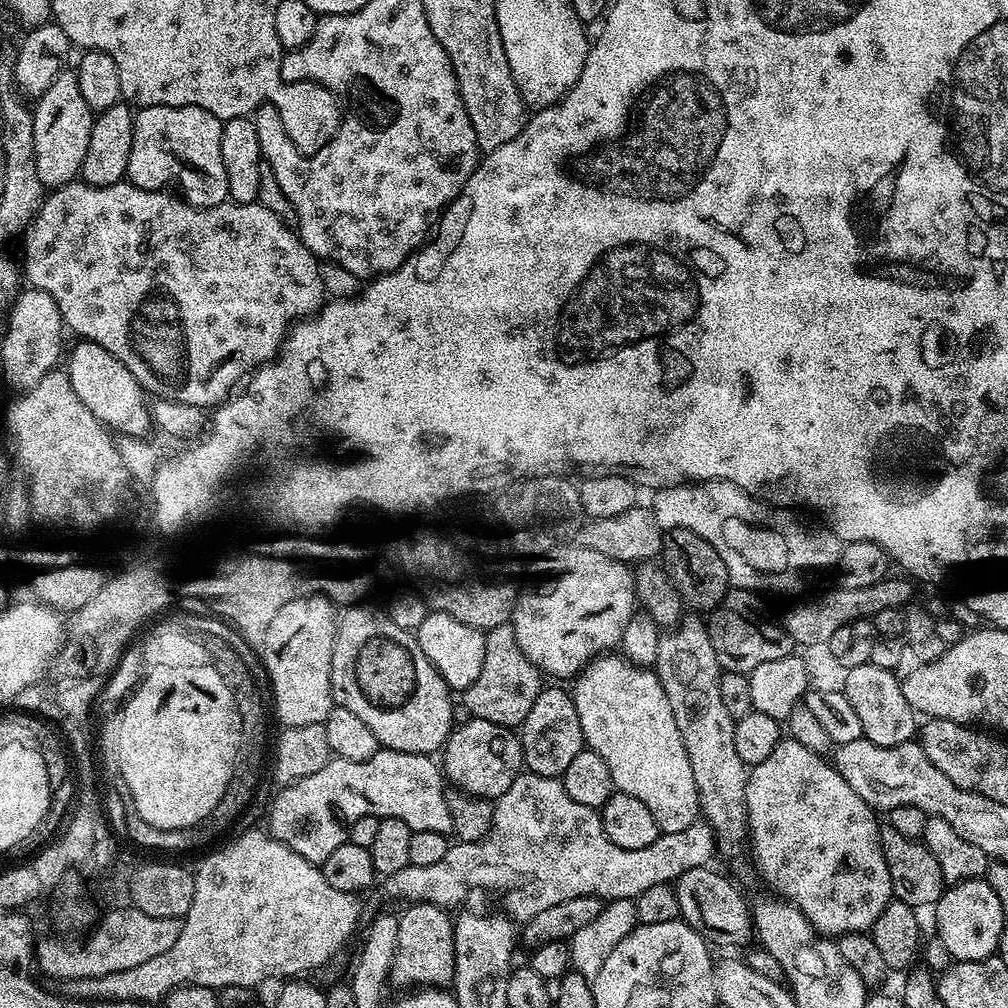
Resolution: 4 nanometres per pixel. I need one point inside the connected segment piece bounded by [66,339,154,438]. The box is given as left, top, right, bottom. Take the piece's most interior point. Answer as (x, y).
(104, 386)

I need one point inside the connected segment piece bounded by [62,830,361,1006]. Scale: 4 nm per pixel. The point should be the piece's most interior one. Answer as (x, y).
(260, 912)

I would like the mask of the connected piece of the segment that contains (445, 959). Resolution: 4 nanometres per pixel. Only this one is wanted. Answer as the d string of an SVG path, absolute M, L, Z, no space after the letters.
M412 902L405 908L408 909L398 916L398 944L396 957L393 958L391 983L396 983L400 990L413 986L451 985L454 978L453 917L445 909L423 902Z

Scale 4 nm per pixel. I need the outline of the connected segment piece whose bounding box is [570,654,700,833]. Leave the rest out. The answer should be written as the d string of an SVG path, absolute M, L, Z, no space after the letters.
M601 654L582 669L573 684L576 685L571 685L570 691L574 710L578 710L578 722L582 722L585 745L606 762L613 789L630 794L630 798L638 798L638 802L648 807L661 833L686 830L686 826L697 823L700 799L698 786L694 786L694 770L690 770L690 758L686 746L682 746L682 734L678 734L670 698L666 698L666 690L662 690L662 682L655 671L639 668L620 654Z

